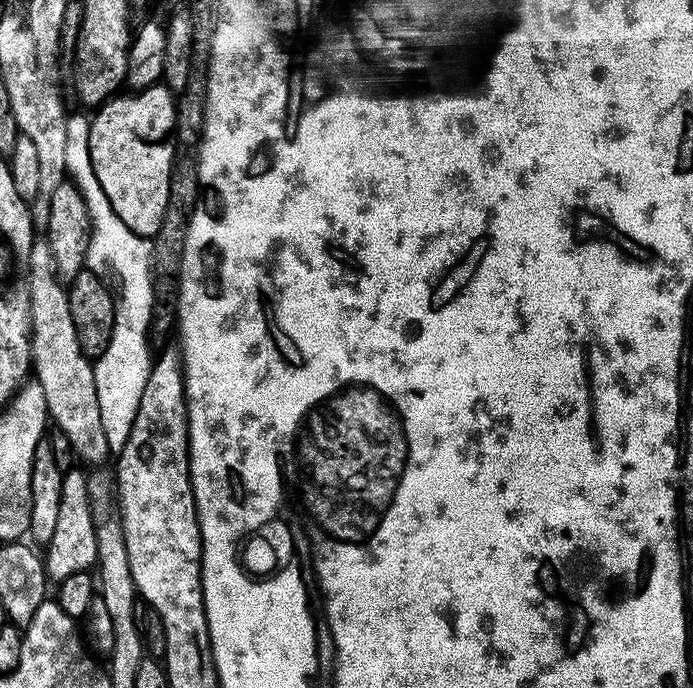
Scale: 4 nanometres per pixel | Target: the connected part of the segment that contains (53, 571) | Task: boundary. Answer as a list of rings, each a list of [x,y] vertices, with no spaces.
[[[65,471],[60,481],[58,522],[55,523],[54,534],[42,552],[44,571],[48,573],[49,581],[61,582],[70,575],[89,571],[97,563],[96,525],[88,506],[88,486],[83,476],[78,472]]]

